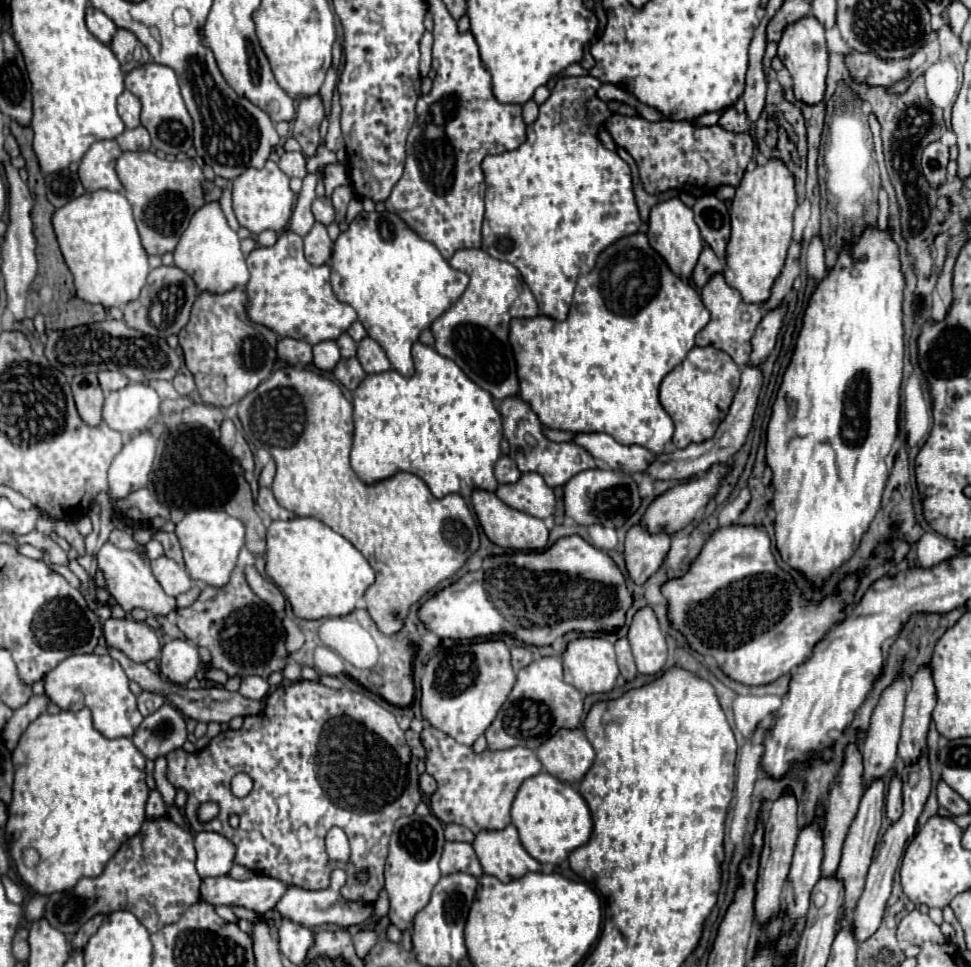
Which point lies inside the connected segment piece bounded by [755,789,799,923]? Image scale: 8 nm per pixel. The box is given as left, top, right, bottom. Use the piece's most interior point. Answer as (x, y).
(781, 830)

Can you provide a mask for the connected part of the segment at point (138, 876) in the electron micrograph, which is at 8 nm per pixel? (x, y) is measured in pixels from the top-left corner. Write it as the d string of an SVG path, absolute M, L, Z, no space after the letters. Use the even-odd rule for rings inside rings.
M163 815L145 819L141 831L121 845L99 877L83 877L73 889L49 895L43 917L61 933L73 935L91 917L123 909L133 913L149 933L155 933L161 927L179 921L185 909L199 901L199 887L201 877L195 869L193 835Z

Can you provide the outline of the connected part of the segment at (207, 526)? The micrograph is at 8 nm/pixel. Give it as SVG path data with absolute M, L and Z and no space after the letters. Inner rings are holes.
M195 509L177 523L175 535L179 537L187 571L195 581L203 581L213 587L227 585L229 575L235 569L239 549L245 543L245 525L237 517L215 509Z

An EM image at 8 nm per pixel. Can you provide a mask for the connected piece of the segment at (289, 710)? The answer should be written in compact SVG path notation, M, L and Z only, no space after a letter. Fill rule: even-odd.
M295 681L291 685L279 685L269 697L265 697L265 717L245 717L243 727L219 733L211 743L197 753L185 753L175 749L167 755L167 779L175 789L185 789L189 799L185 817L195 833L217 831L237 845L235 863L263 875L271 875L289 885L303 889L329 887L331 871L343 869L347 883L341 887L341 895L351 901L377 901L383 885L383 867L389 849L389 835L397 817L413 815L421 801L417 757L413 757L405 743L405 733L399 729L393 713L377 705L373 699L355 693L351 689L331 689L319 681ZM239 773L247 773L253 779L253 789L247 797L239 799L231 793L229 783ZM205 801L219 805L219 815L207 823L199 821L197 809ZM229 815L239 815L239 827L229 827ZM331 827L345 829L351 843L351 861L329 861L325 851L325 835ZM359 869L369 869L369 881L361 885L355 879Z

